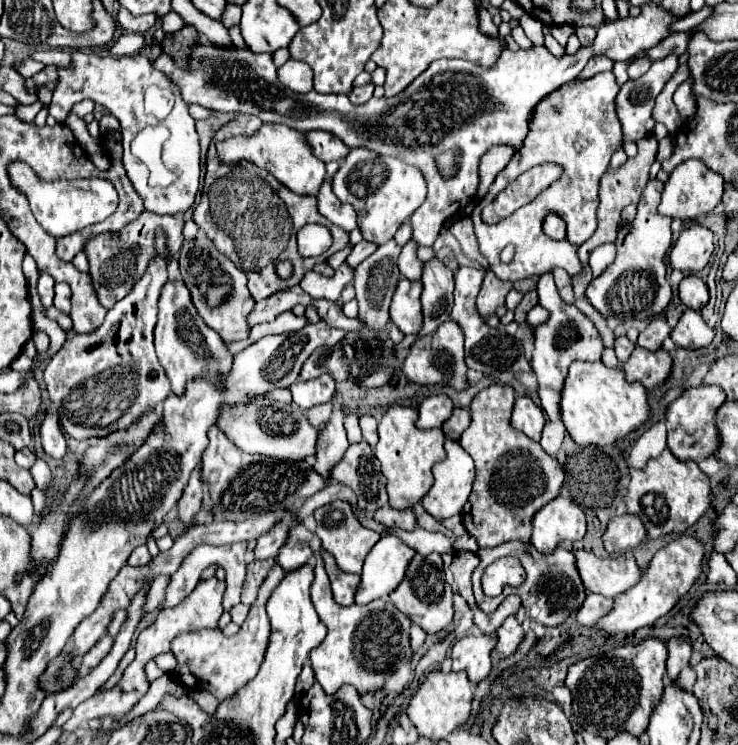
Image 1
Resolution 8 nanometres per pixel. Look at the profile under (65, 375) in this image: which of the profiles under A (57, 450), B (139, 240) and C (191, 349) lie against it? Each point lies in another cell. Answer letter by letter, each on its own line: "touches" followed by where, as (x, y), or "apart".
A: touches (58, 420)
B: touches (149, 265)
C: touches (154, 340)

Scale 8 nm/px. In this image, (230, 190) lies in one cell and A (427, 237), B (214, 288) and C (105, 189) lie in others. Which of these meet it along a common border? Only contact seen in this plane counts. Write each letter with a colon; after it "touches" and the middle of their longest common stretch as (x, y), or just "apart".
A: touches (251, 114)
B: touches (231, 262)
C: apart

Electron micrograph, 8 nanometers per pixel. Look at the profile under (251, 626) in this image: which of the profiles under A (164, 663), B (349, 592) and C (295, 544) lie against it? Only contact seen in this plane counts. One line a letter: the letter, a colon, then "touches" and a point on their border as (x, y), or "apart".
A: touches (176, 660)
B: apart
C: touches (281, 567)

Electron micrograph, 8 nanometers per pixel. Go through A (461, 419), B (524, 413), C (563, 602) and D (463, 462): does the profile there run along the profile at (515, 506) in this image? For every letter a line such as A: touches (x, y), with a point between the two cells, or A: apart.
A: touches (469, 423)
B: touches (514, 428)
C: touches (505, 542)
D: touches (474, 466)

